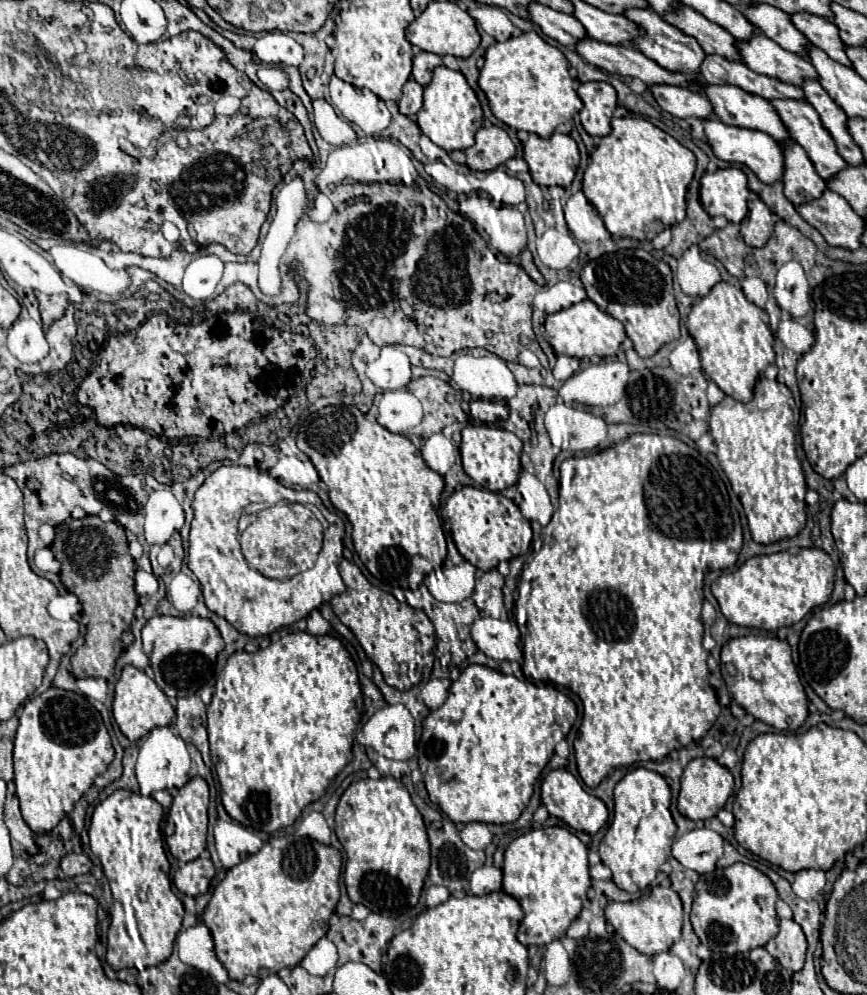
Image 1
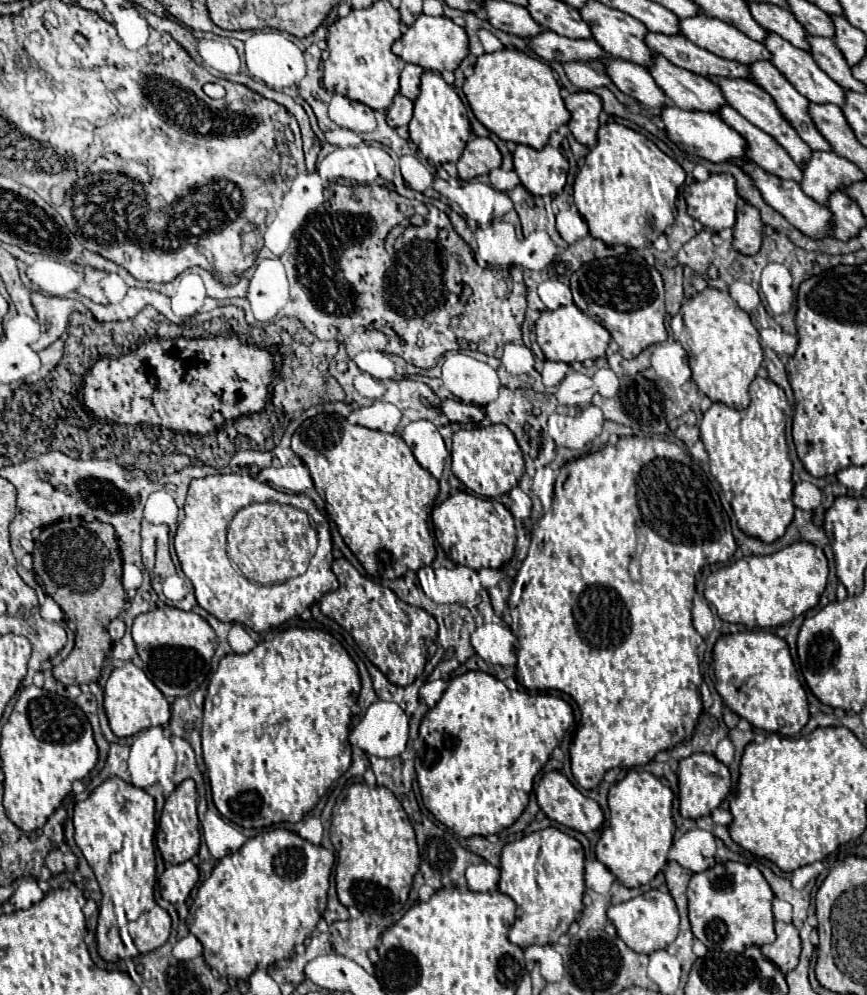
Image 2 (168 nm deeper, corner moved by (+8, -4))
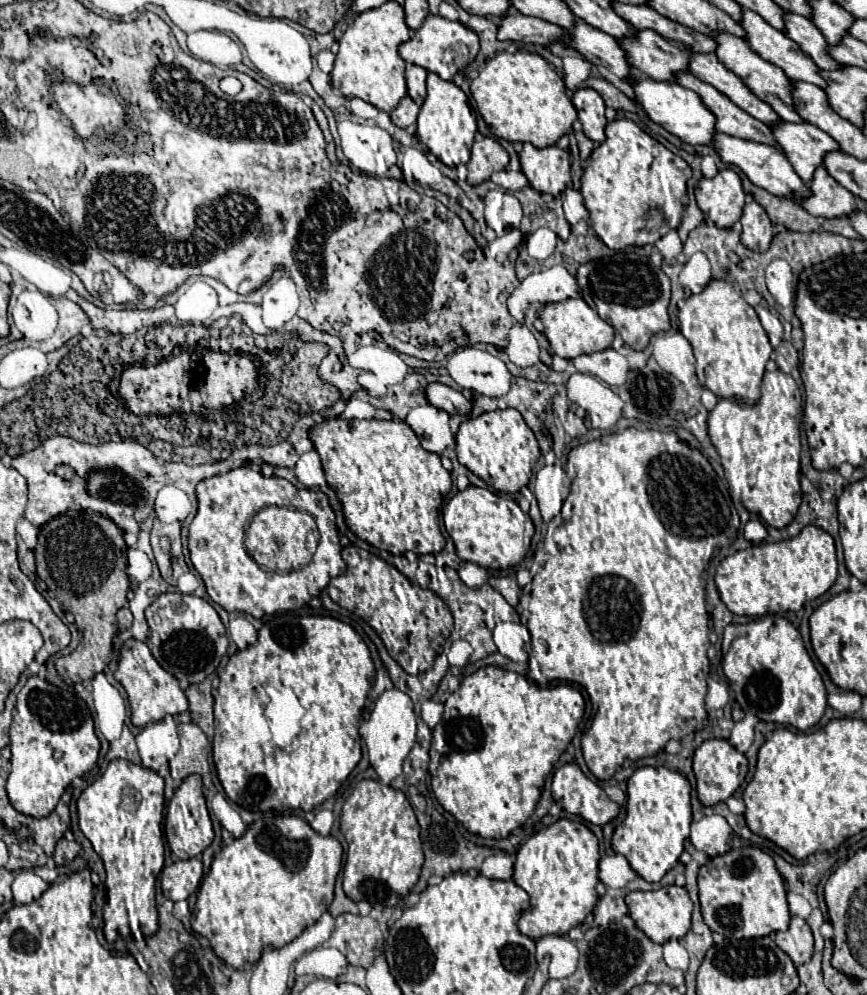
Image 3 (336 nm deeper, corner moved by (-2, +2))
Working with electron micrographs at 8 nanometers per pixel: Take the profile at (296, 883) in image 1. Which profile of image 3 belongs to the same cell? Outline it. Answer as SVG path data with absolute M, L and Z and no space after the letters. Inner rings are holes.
M263 816L215 856L199 888L191 928L205 936L229 966L255 964L267 946L289 944L329 908L341 858L339 840L317 834L303 818Z

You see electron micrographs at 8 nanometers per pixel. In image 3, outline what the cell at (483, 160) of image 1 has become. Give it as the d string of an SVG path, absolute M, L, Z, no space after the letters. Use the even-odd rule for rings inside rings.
M477 136L471 148L471 160L466 164L469 174L466 181L471 186L477 186L491 178L493 172L505 170L509 164L509 156L503 146L495 138Z

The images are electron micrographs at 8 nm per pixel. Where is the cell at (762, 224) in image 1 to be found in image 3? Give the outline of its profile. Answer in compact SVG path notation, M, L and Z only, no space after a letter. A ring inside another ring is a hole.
M749 200L743 208L741 216L741 242L755 250L755 252L765 252L773 240L773 224L767 216L767 212L755 202Z

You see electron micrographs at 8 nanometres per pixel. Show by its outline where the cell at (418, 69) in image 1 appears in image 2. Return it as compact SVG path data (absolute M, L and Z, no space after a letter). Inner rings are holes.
M405 64L401 72L401 94L407 96L409 100L415 100L419 96L421 74L423 74L423 68L419 64Z

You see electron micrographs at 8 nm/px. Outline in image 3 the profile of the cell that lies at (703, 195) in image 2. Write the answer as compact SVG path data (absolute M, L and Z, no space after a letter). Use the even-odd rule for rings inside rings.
M731 168L717 172L715 178L703 178L695 188L699 210L719 228L731 228L743 212L745 192L739 174Z

